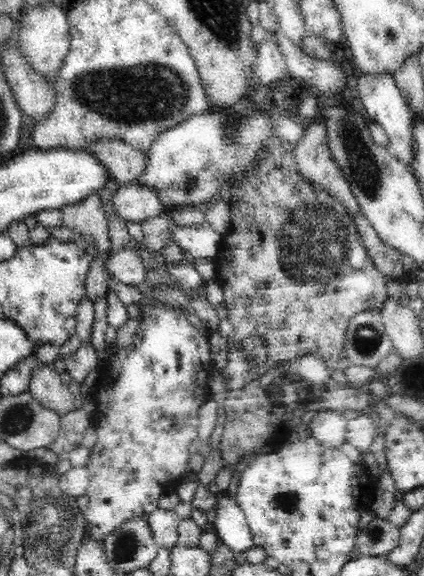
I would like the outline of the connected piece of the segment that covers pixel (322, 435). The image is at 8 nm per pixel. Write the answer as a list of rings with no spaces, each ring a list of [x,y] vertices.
[[[318,410],[318,414],[312,418],[308,426],[310,436],[326,449],[337,449],[347,442],[347,419],[341,413]]]

